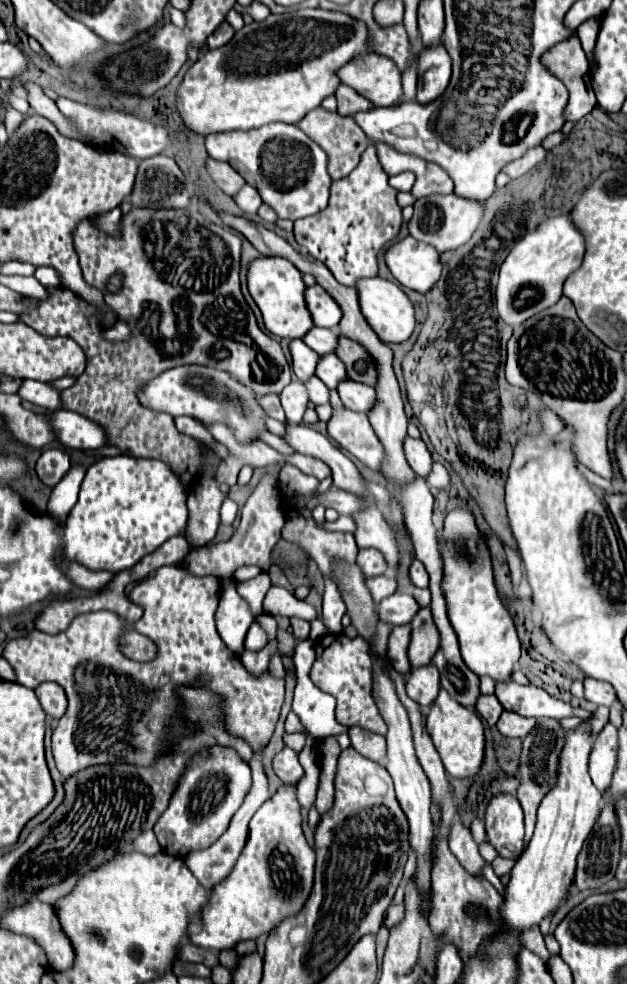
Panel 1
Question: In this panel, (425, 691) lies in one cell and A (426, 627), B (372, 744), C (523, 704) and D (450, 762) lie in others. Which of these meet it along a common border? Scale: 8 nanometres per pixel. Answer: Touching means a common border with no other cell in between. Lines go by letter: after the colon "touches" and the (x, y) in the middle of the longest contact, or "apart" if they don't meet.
A: touches (421, 666)
B: apart
C: apart
D: touches (434, 699)

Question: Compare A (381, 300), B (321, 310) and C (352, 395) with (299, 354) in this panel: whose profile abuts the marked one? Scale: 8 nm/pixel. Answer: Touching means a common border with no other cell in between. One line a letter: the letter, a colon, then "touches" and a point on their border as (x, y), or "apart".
A: apart
B: apart
C: apart

